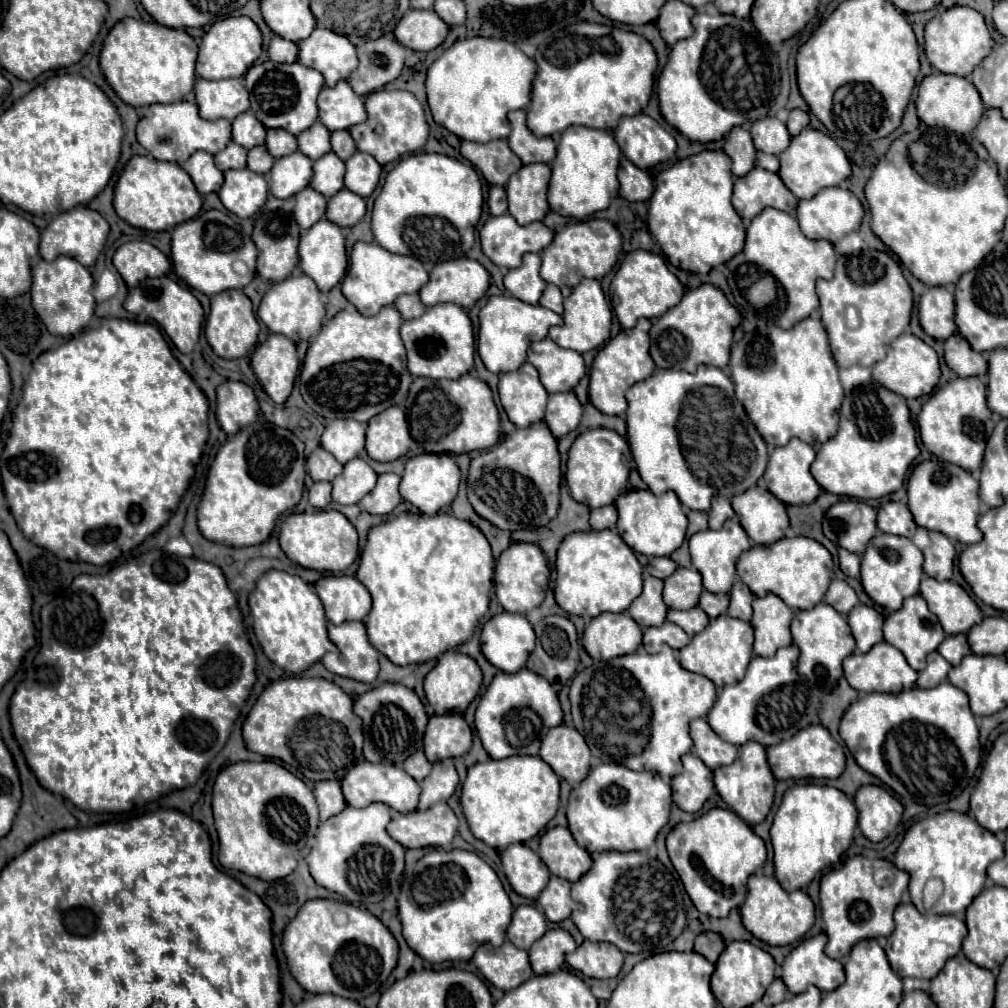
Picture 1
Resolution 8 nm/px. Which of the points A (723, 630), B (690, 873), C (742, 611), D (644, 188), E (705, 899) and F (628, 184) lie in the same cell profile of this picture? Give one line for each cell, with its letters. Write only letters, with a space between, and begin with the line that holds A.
A
B E
C
D F

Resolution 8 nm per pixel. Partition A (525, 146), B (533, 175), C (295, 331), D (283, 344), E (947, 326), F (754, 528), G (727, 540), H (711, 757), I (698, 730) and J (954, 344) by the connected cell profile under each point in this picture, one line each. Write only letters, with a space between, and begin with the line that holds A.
A
B
C
D
E
F
G
H I
J

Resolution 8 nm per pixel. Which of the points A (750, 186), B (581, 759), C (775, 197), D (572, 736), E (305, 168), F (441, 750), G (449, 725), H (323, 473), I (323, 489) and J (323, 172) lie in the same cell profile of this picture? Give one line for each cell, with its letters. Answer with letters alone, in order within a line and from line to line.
A C
B D
E
F G
H
I
J

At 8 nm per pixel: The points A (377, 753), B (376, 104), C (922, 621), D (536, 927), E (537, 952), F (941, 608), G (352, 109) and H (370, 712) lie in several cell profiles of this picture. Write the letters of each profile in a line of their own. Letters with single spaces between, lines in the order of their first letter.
A H
B
C
D
E
F
G

